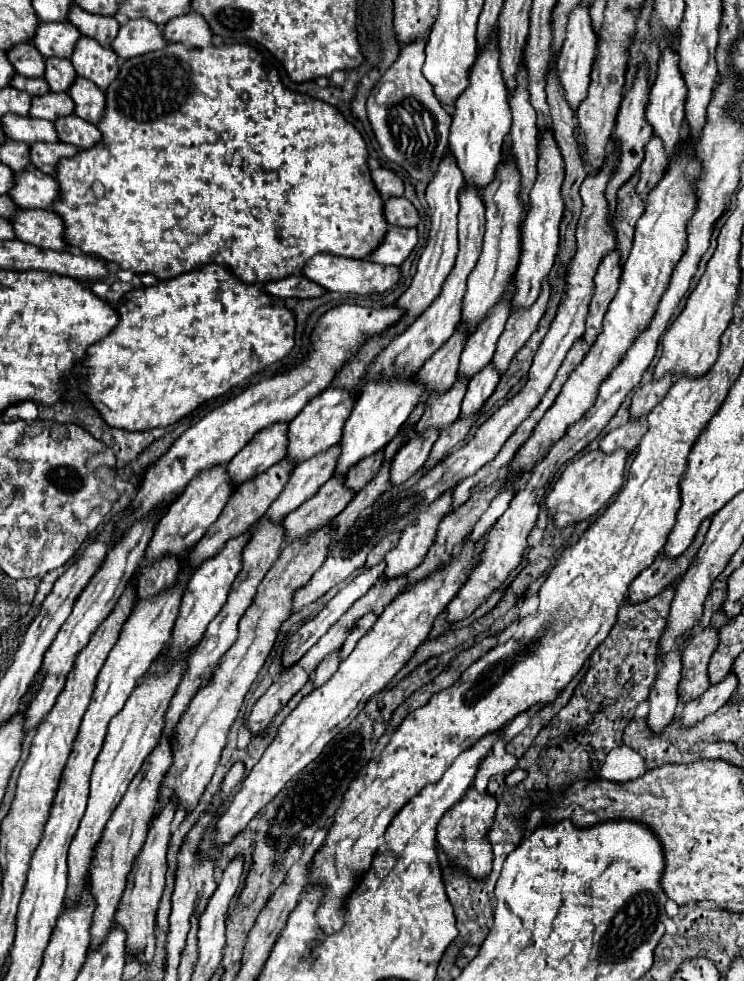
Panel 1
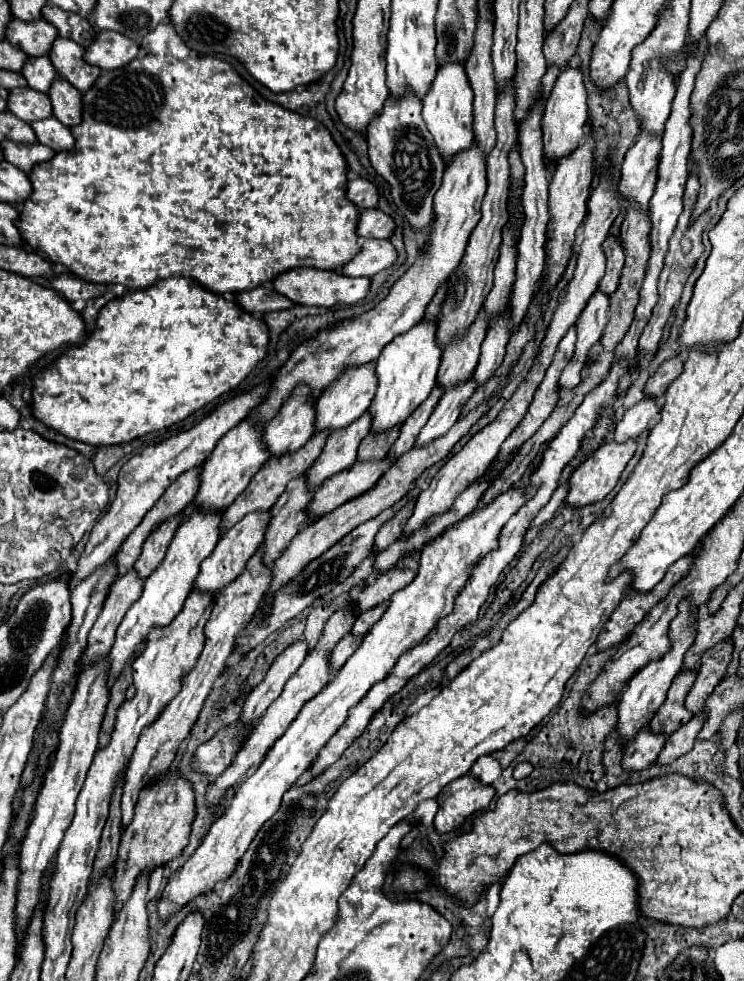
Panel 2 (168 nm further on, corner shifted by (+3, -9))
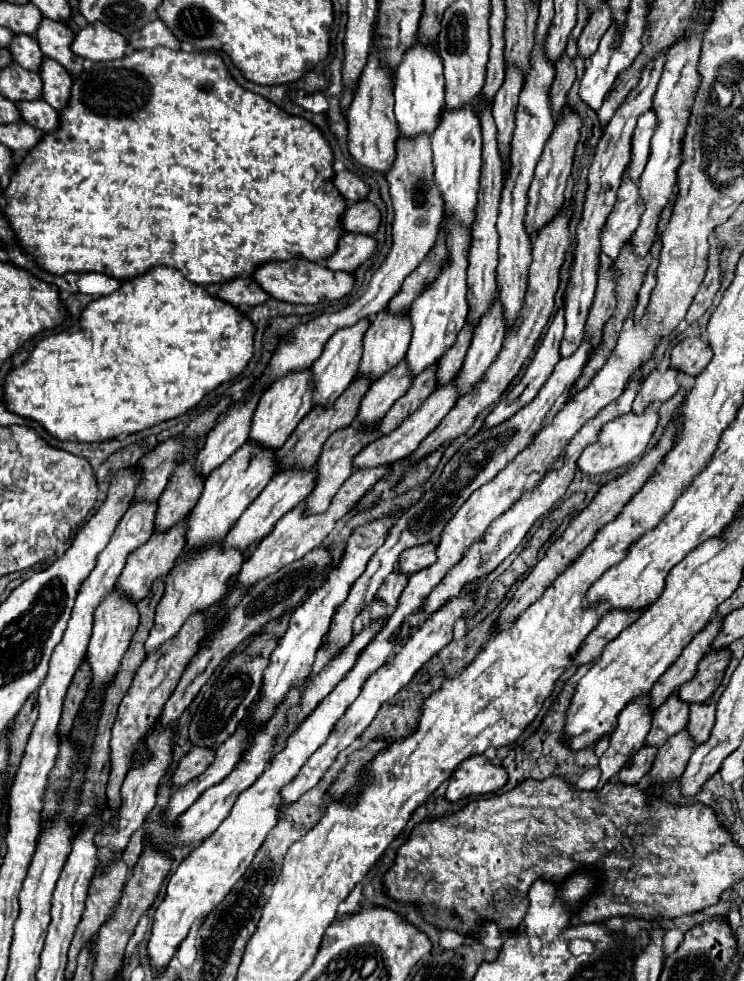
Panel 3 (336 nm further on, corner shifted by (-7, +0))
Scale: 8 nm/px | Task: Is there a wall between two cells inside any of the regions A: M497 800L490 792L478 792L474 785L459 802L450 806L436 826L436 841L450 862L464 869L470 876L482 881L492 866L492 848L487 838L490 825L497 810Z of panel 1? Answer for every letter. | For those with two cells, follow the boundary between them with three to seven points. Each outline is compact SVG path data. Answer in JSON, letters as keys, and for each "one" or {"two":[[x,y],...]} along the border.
{"A":"one"}

